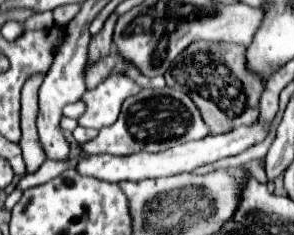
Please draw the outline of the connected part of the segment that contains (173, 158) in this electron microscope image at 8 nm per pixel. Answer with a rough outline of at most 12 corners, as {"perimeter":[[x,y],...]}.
{"perimeter":[[271,121],[207,135],[163,153],[89,155],[79,173],[103,181],[165,177],[261,143]]}

